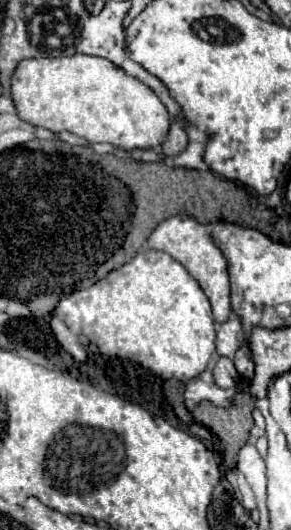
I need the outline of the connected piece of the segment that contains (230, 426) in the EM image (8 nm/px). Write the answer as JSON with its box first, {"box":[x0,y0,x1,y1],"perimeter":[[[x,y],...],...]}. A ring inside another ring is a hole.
{"box":[193,393,253,469],"perimeter":[[[237,393],[231,399],[229,407],[217,407],[211,401],[201,401],[193,409],[193,417],[197,423],[203,423],[211,431],[217,433],[217,437],[225,443],[225,459],[229,461],[229,469],[235,467],[237,451],[245,445],[249,431],[253,427],[253,397],[249,393]]]}

